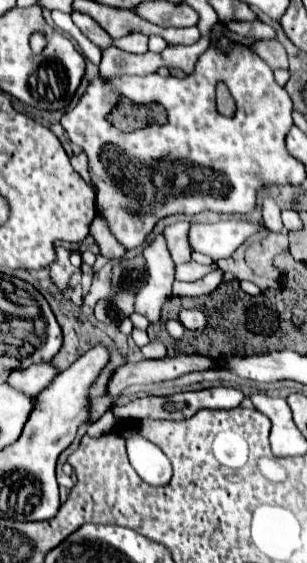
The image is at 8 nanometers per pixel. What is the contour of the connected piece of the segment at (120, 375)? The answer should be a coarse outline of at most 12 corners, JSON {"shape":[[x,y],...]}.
{"shape":[[203,355],[125,363],[113,371],[107,395],[191,371],[213,369]]}

